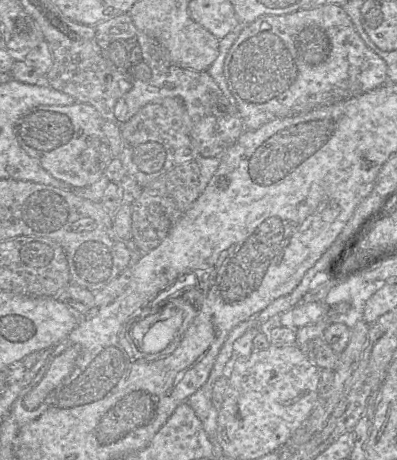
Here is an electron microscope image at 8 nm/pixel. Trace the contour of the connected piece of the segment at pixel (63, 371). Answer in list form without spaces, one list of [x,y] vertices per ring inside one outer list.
[[[74,345],[52,361],[41,382],[26,395],[24,406],[27,410],[36,409],[45,397],[73,371],[79,354],[80,346]]]

